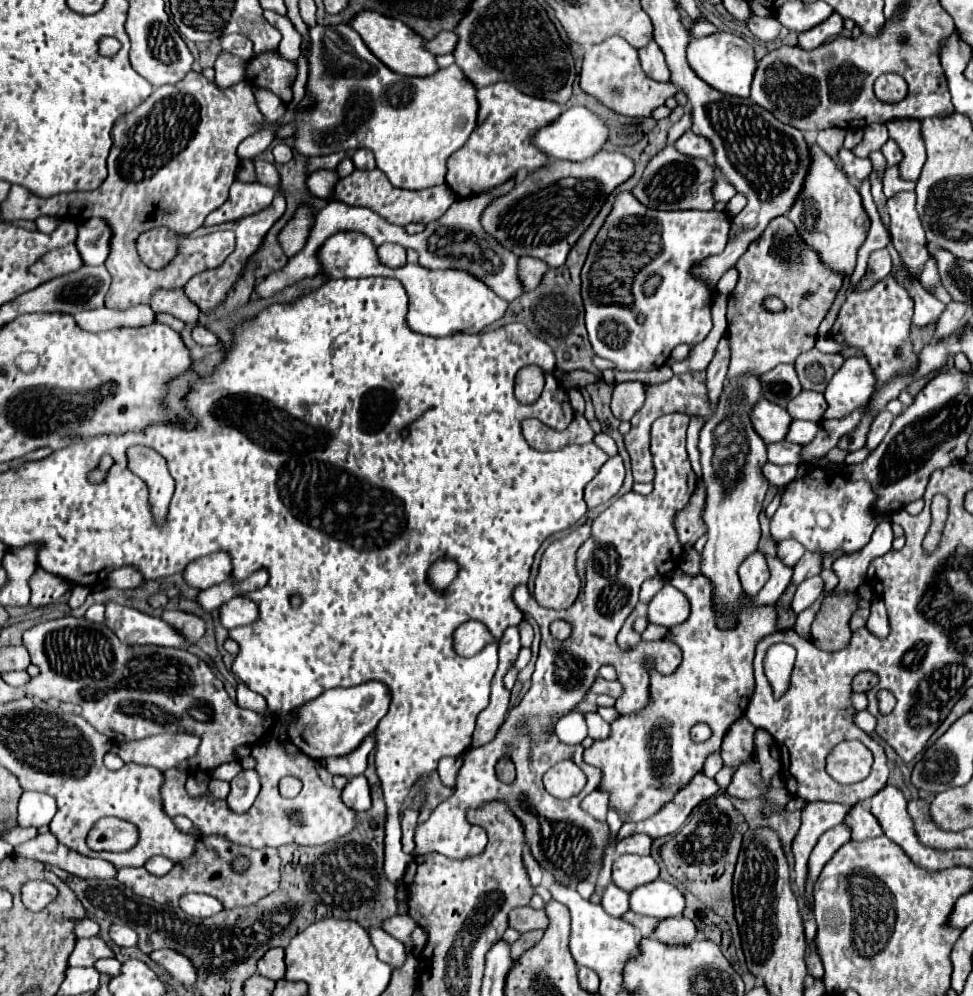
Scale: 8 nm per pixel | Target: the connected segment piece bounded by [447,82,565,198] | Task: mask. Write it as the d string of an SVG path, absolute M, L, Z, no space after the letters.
M497 82L493 86L479 88L479 118L477 128L447 162L447 186L457 198L471 198L481 192L493 190L507 180L517 178L519 172L533 172L549 164L545 152L533 144L533 136L543 126L553 124L561 114L563 106L551 100L523 94L509 82Z

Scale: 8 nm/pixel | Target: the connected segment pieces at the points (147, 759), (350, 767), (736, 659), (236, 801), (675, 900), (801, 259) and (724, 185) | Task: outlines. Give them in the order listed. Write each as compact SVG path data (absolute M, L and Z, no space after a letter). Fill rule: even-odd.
M157 734L143 740L123 742L111 748L125 764L141 764L153 766L161 772L175 768L181 760L193 758L201 738L195 734Z
M369 734L369 738L365 738L365 742L363 742L361 746L357 746L357 750L353 750L355 754L347 754L345 758L327 758L327 760L325 760L325 768L327 768L331 774L339 774L339 776L345 776L345 778L353 778L353 776L363 774L363 772L365 772L365 768L367 768L369 740L371 740L371 734Z
M675 570L665 578L665 582L673 584L677 590L685 594L685 598L691 604L691 616L687 622L669 628L667 636L673 640L681 650L683 650L683 662L677 668L675 674L663 676L653 668L649 662L650 693L653 702L641 712L641 714L629 714L621 716L611 724L611 736L605 740L595 740L591 748L585 750L583 760L587 764L599 766L603 770L603 780L601 780L601 790L609 792L609 804L615 806L621 812L623 822L639 822L655 814L663 804L667 804L683 786L689 784L689 780L703 770L705 758L719 750L721 740L729 726L743 716L747 710L749 698L753 694L755 682L753 682L753 656L757 642L775 632L775 622L777 622L777 612L775 606L751 606L751 600L743 594L739 601L741 610L735 614L738 624L733 630L719 630L715 626L716 612L711 604L711 582L705 576L689 576L681 570ZM695 724L707 724L711 728L711 738L705 742L693 742L691 738L691 728Z
M243 770L241 774L237 774L237 778L233 778L231 782L231 792L227 796L229 808L235 812L249 810L249 800L255 800L261 790L259 784L261 780L257 770Z
M655 880L631 892L631 910L659 920L681 916L685 910L685 896L673 884Z
M785 214L769 222L765 234L761 234L757 242L749 244L735 268L739 272L739 280L727 306L731 340L729 378L745 372L765 374L781 362L793 364L799 354L815 346L819 324L843 284L841 274L833 274L833 270L817 258L817 252L809 250L809 246L801 242L801 236ZM805 290L813 290L813 296L807 300L803 298ZM769 294L779 296L787 308L779 314L767 312L763 308L763 298Z
M721 176L721 178L717 178L717 180L719 180L719 182L715 184L715 190L713 190L713 192L715 192L715 200L717 200L717 202L725 202L725 204L727 204L727 202L735 196L735 192L737 192L737 190L735 190L735 188L733 188L733 186L723 178L723 176Z

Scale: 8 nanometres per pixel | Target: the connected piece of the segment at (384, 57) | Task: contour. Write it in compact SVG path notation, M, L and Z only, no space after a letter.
M361 12L349 22L349 26L353 26L361 34L361 38L369 46L369 50L387 68L391 68L397 74L431 76L439 70L439 66L435 62L435 54L429 54L429 50L425 50L425 40L419 34L413 34L413 30L409 30L409 26L405 26L397 18L385 18L383 14L375 14L375 12Z

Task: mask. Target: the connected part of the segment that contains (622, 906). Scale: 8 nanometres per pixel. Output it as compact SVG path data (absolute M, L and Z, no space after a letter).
M609 884L605 894L603 894L603 900L601 900L601 906L611 914L611 916L623 916L627 910L629 910L629 894L621 888L617 888L615 884Z

